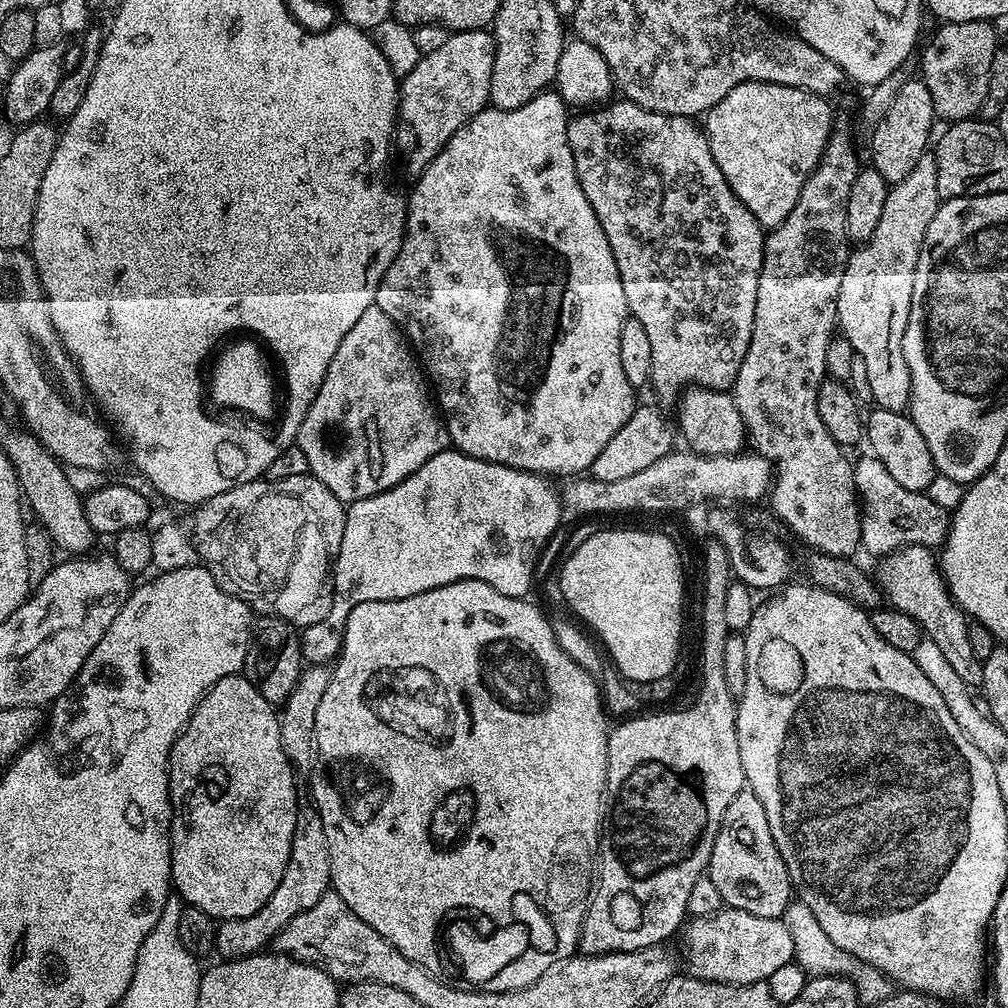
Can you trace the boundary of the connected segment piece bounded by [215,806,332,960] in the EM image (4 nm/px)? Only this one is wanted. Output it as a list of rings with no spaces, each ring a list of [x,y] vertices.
[[[297,807],[296,825],[294,826],[294,842],[290,846],[290,862],[286,862],[286,874],[282,874],[282,882],[278,882],[278,890],[270,894],[270,902],[258,910],[258,914],[250,914],[250,918],[234,918],[222,920],[216,925],[215,951],[221,952],[224,960],[239,960],[241,956],[254,956],[265,951],[264,948],[275,941],[277,934],[287,926],[302,910],[310,910],[318,898],[329,891],[332,883],[330,874],[330,850],[326,842],[326,830],[322,830],[322,818],[315,807]]]

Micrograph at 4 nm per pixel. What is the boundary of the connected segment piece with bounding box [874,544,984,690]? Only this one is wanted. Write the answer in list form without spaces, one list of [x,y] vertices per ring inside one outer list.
[[[922,545],[901,548],[879,561],[880,569],[874,572],[875,579],[886,597],[887,603],[902,614],[910,614],[914,622],[923,630],[925,637],[933,640],[943,656],[950,661],[951,668],[962,677],[962,682],[973,690],[983,686],[984,661],[974,655],[974,646],[970,646],[969,617],[954,602],[944,585],[944,576],[933,549]]]

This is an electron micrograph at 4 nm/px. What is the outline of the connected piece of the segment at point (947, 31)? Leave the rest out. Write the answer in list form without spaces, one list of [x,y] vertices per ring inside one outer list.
[[[986,20],[970,22],[944,22],[932,36],[932,41],[918,56],[918,72],[924,81],[926,90],[934,102],[934,110],[944,122],[973,119],[979,113],[982,102],[988,97],[990,82],[990,62],[998,47],[996,32]]]

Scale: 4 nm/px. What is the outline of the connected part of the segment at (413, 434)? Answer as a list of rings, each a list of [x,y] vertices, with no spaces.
[[[375,306],[367,308],[362,314],[362,318],[358,318],[358,322],[354,322],[354,326],[350,326],[350,334],[346,334],[346,338],[342,338],[342,346],[338,346],[338,354],[334,354],[334,358],[330,358],[330,366],[326,370],[322,390],[318,390],[318,398],[314,398],[300,427],[298,447],[302,450],[302,454],[306,454],[309,473],[318,477],[340,500],[345,502],[361,500],[384,492],[396,484],[401,484],[410,474],[414,474],[414,470],[418,470],[426,462],[430,462],[430,458],[434,458],[434,454],[445,451],[449,444],[448,429],[438,411],[437,401],[430,391],[429,381],[414,355],[412,345],[408,343],[404,331],[392,321],[390,314],[386,314],[381,308]]]

